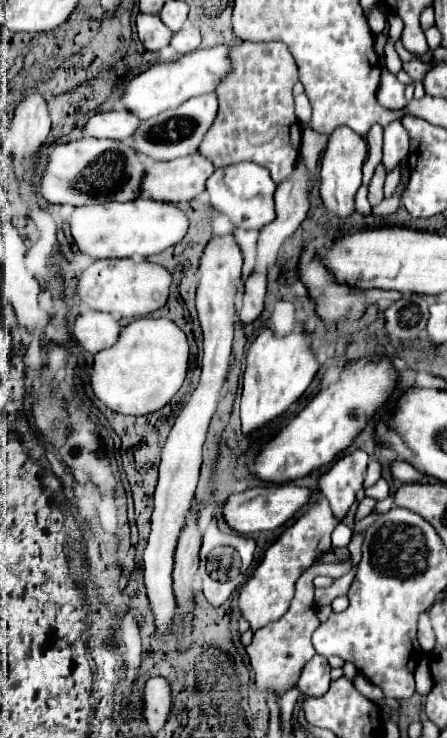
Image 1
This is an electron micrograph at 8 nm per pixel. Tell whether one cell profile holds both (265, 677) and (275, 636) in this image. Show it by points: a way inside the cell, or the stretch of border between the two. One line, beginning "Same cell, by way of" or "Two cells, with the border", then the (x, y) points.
Same cell, by way of (264, 655)

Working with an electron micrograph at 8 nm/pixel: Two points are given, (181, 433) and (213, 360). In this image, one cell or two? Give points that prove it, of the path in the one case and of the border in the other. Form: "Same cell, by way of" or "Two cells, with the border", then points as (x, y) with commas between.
Same cell, by way of (208, 397)

